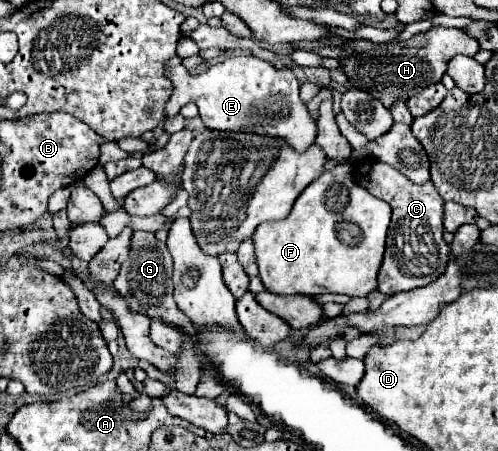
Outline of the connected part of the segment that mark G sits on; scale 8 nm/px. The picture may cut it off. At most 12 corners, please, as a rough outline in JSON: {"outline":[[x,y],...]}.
{"outline":[[133,232],[115,290],[131,312],[193,336],[175,306],[173,262],[153,232]]}

